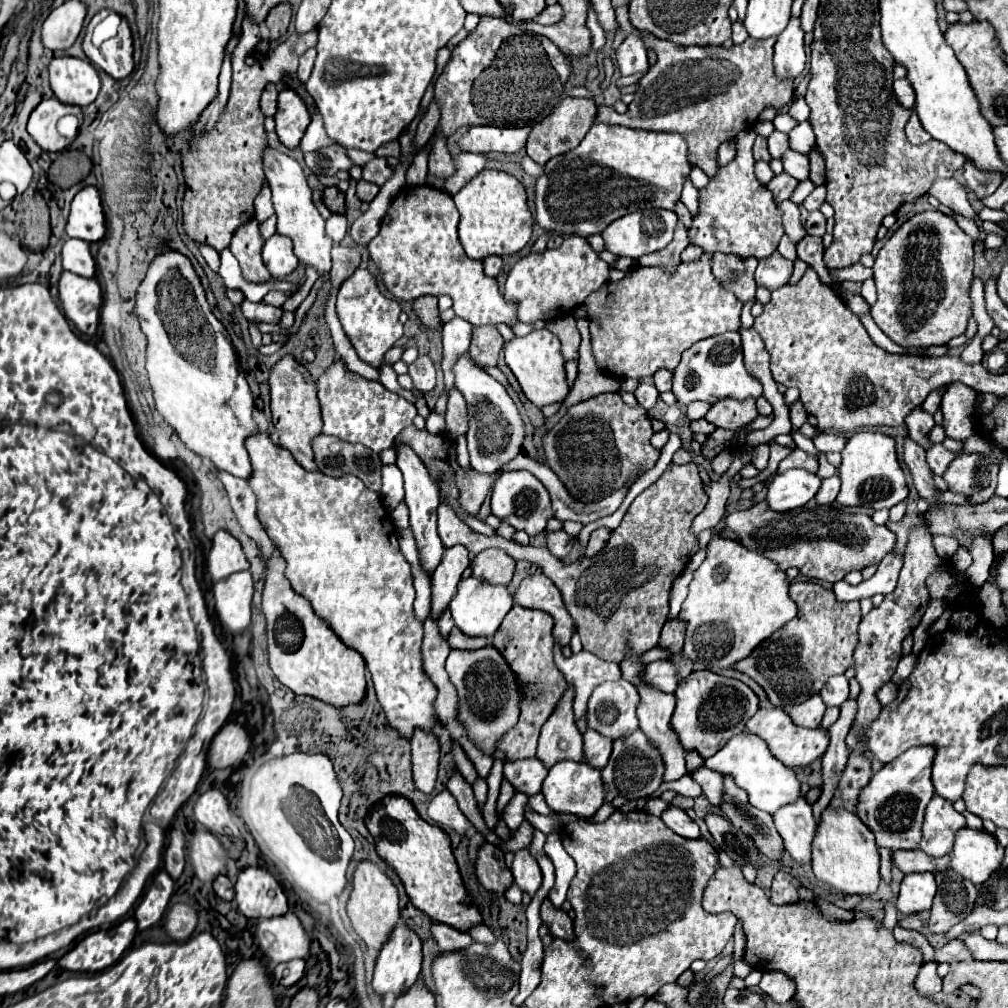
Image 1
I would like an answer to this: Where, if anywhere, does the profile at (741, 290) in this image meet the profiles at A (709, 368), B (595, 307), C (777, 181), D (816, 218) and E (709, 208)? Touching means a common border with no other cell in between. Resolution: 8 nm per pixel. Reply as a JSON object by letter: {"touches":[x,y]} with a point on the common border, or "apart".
{"A":"apart","B":{"touches":[720,282]},"C":"apart","D":"apart","E":{"touches":[726,253]}}

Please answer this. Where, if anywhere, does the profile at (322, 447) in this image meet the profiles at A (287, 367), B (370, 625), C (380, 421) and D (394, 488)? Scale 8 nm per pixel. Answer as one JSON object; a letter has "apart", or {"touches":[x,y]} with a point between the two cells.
{"A":{"touches":[313,451]},"B":{"touches":[353,474]},"C":{"touches":[350,442]},"D":{"touches":[380,477]}}

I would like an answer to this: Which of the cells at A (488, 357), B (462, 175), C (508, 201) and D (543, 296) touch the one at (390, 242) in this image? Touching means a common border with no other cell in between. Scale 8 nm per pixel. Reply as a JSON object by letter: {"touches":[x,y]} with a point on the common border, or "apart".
{"A":{"touches":[485,325]},"B":{"touches":[446,192]},"C":{"touches":[457,233]},"D":{"touches":[513,304]}}

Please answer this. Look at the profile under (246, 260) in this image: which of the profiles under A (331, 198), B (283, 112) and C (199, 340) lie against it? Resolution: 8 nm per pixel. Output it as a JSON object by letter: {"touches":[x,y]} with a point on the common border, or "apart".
{"A":"apart","B":"apart","C":"apart"}

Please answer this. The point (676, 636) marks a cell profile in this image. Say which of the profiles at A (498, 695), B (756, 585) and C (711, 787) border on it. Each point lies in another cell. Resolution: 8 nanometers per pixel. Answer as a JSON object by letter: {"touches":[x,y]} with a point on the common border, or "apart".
{"A":"apart","B":{"touches":[684,633]},"C":"apart"}

